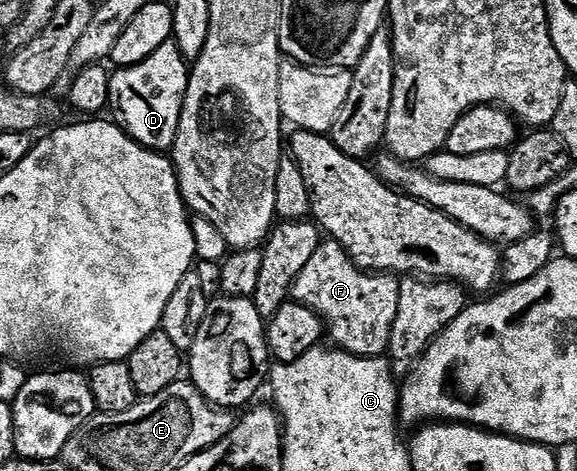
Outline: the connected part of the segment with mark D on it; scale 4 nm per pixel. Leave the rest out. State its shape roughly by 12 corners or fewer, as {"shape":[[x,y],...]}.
{"shape":[[173,42],[115,68],[109,116],[154,152],[170,153],[188,61]]}

